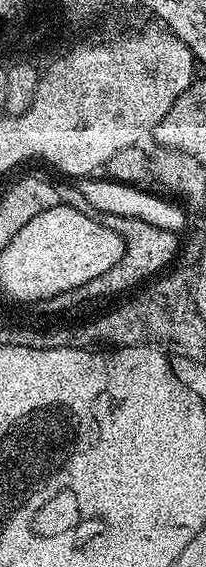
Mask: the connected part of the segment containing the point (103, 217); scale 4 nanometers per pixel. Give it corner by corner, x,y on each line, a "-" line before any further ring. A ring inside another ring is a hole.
62,184
56,186
60,205
69,206
78,212
82,212
82,216
96,217
98,224
103,224
105,228
110,228
110,232
118,232
118,236
124,242
122,260
118,260
118,264
114,264
114,268
110,268
110,272
106,272
101,278
96,278
93,282
88,282
84,285
82,287
83,293
88,293
92,298
100,298
103,294
125,293
124,295
127,295
129,292
135,291
141,284
155,279
161,272
169,269
168,264
173,262
180,248
179,239
181,237
177,233
163,228
156,228
144,220
131,219
130,216
97,213
94,205
90,204
90,201
82,196
79,185
68,185
72,186
63,186

